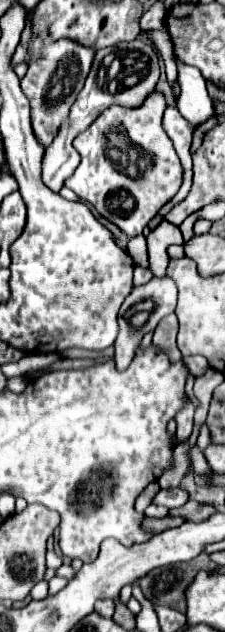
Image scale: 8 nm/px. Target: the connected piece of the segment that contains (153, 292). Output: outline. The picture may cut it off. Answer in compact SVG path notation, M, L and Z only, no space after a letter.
M152 278L148 284L142 284L142 286L134 286L132 292L128 294L128 298L124 300L122 308L120 308L120 314L118 314L118 326L120 326L120 332L118 332L118 338L114 342L114 350L116 350L116 356L114 356L114 362L116 362L116 368L122 372L128 368L128 364L132 362L144 334L148 332L154 332L156 324L172 314L176 310L176 284L172 278Z

